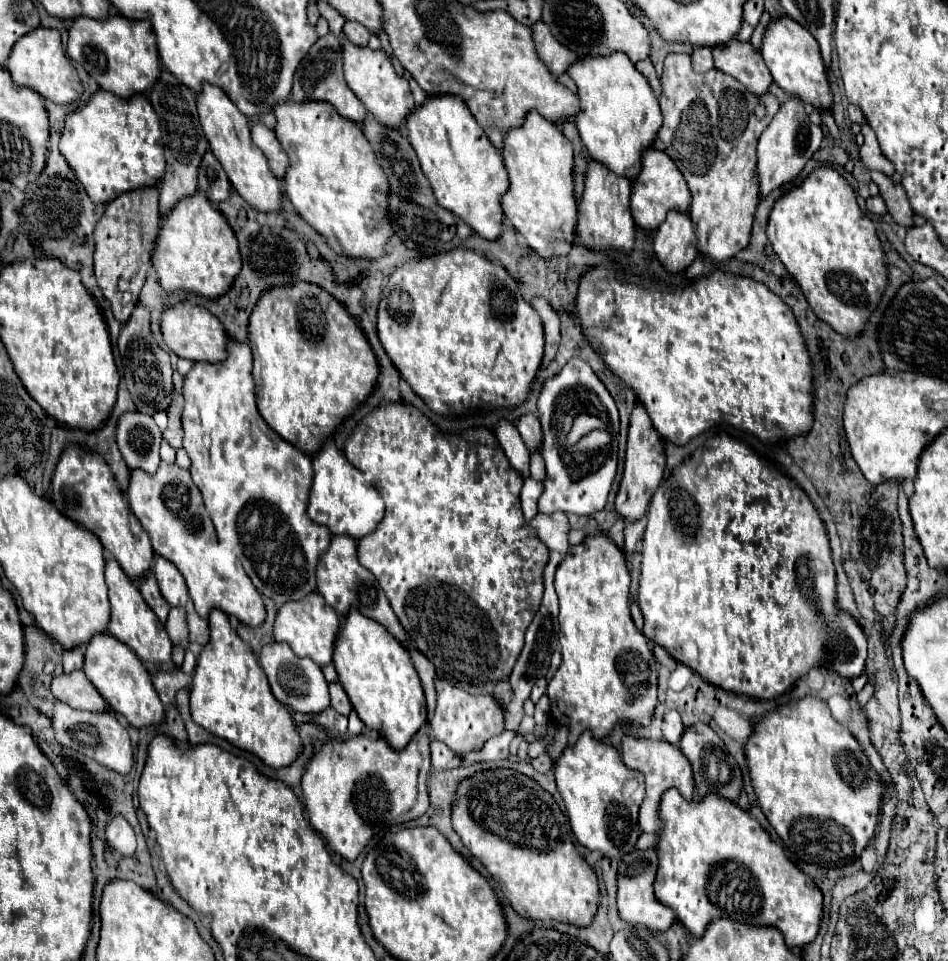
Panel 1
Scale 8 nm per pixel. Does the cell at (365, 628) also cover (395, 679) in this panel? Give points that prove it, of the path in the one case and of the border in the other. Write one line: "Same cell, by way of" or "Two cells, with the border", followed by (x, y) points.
Same cell, by way of (384, 651)

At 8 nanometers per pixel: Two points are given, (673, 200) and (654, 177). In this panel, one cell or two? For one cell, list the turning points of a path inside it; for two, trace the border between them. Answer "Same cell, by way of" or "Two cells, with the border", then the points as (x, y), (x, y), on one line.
Same cell, by way of (673, 181)

